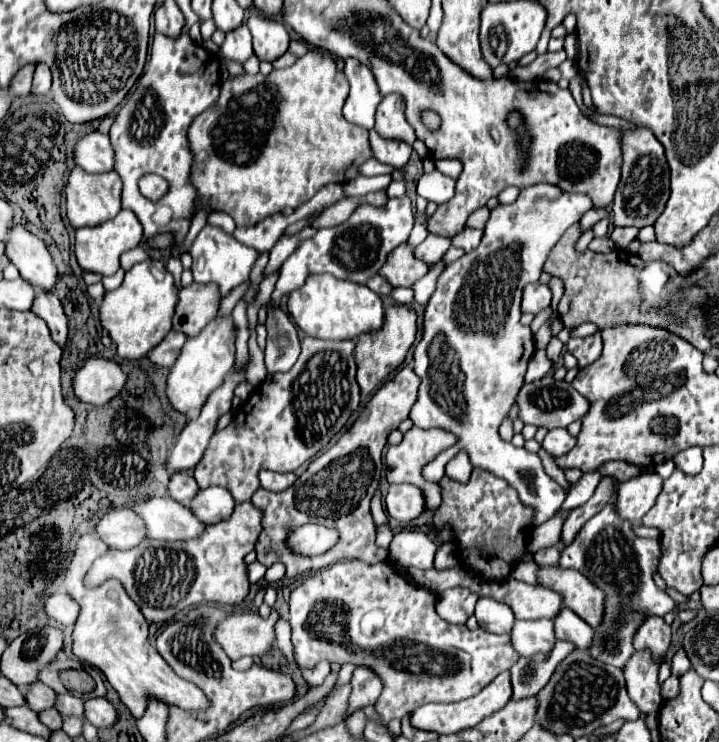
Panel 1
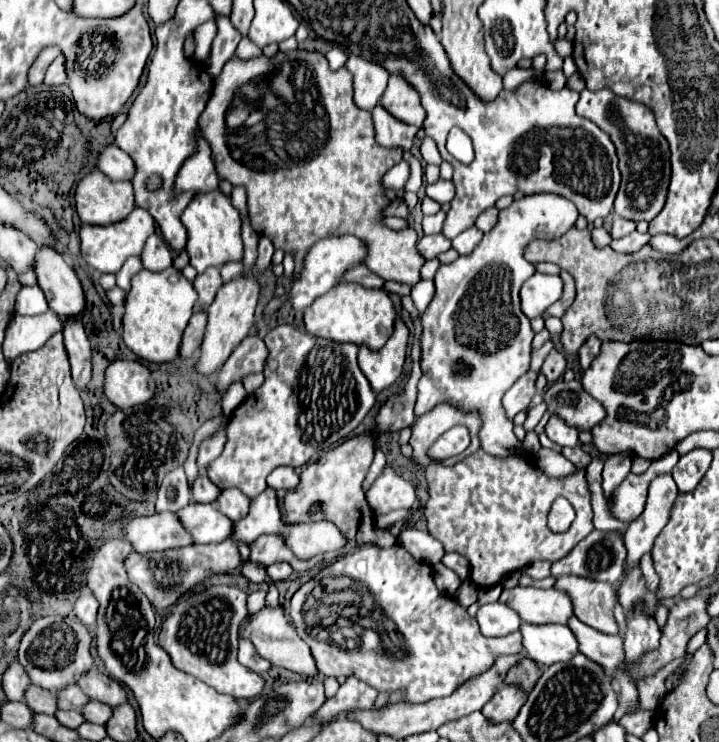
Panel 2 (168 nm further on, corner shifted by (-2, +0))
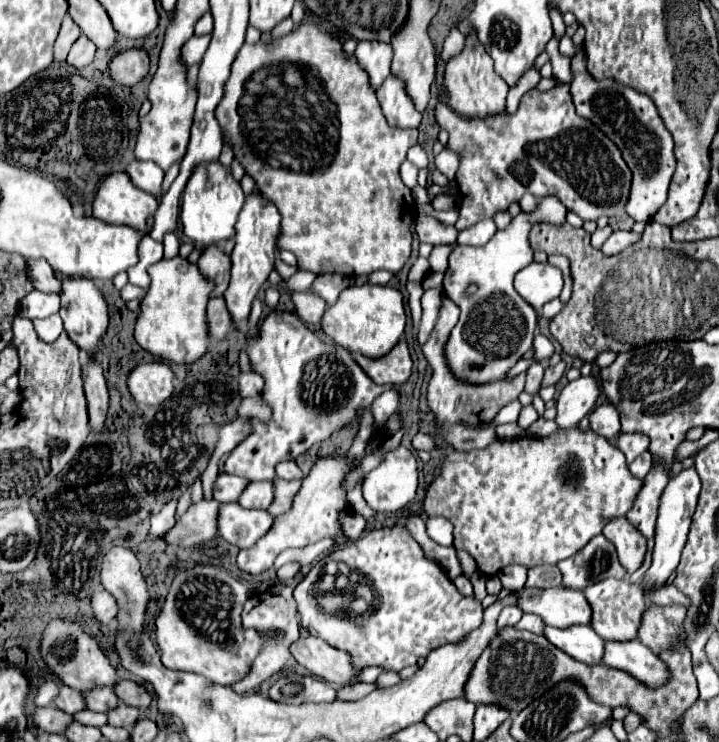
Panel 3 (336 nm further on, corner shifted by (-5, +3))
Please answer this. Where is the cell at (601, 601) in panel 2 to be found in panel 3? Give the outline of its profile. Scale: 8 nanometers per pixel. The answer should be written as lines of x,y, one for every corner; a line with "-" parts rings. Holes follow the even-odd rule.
605,579
595,585
587,585
583,589
583,595
591,605
591,611
593,611
591,627
599,637
607,641
629,641
637,637
637,627
645,611
645,601
643,601
639,583
631,583
629,579

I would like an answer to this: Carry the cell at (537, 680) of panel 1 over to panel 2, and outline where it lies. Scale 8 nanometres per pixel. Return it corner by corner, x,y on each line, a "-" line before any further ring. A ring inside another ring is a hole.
500,686
496,690
496,696
492,696
492,700
488,700
488,704
484,704
482,712
492,724
510,722
516,718
524,700
526,700
526,694
518,686
506,686
504,690

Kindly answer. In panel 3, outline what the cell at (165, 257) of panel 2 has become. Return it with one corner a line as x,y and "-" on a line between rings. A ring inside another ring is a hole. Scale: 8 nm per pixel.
167,233
165,237
163,237
163,245
165,245
165,259
173,259
175,255
177,255
177,251
179,251
179,241
177,241
177,237
173,235
173,233

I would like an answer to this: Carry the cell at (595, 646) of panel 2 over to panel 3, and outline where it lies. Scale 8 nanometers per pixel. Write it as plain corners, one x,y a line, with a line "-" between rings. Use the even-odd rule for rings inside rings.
637,639
633,641
605,641
603,663
635,675
647,687
659,687
667,683
669,673
663,661
651,653

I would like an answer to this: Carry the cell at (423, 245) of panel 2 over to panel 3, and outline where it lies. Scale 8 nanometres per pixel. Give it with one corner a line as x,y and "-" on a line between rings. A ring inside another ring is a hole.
419,217
417,233
421,243
429,245
453,245
457,241
457,231
453,227
441,225
431,217

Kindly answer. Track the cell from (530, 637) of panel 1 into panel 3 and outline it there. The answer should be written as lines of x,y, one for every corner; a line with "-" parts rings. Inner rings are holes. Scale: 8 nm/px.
573,625
569,629
545,627
543,635
551,645
555,645
557,649
561,649
563,653
571,655
581,663
587,665
601,663
605,641
599,635
595,635
595,631
589,625

